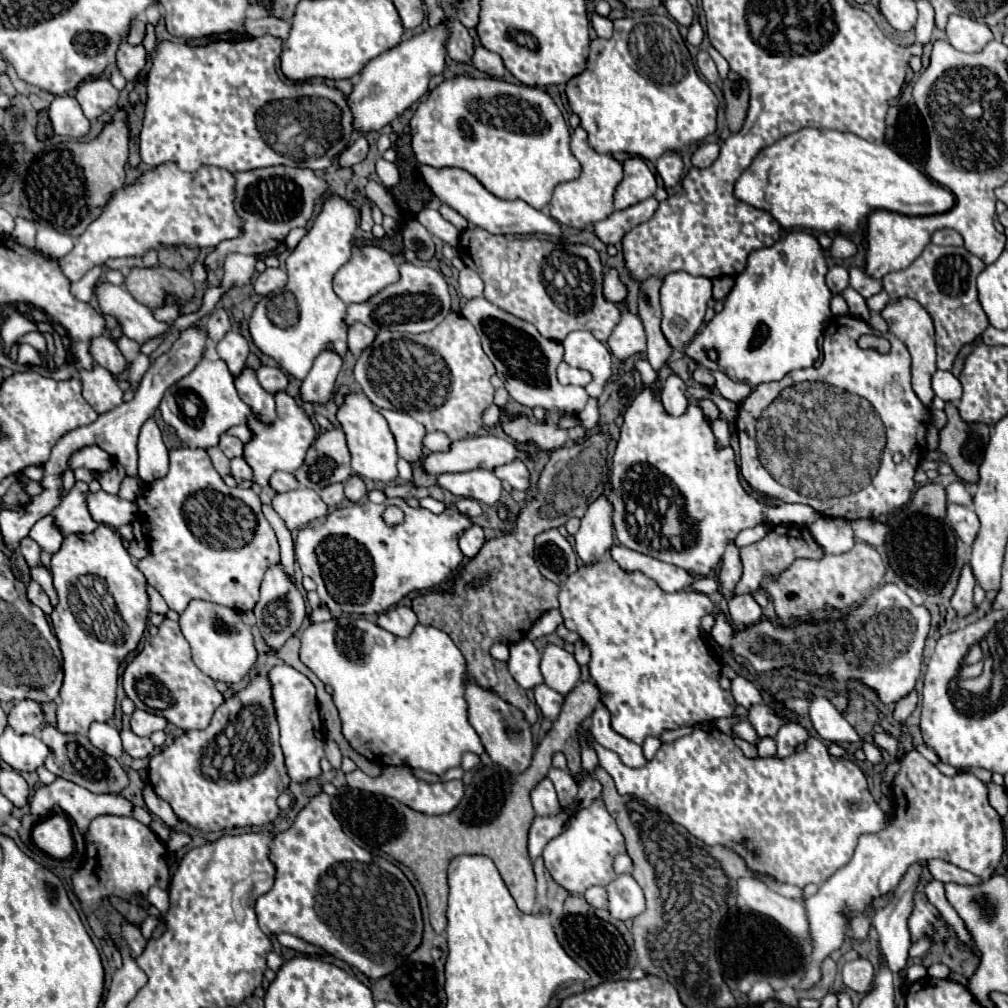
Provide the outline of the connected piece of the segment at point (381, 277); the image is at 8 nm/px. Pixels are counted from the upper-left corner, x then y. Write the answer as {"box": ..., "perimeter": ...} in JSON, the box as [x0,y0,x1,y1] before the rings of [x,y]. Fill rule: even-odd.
{"box":[334,246,398,304],"perimeter":[[[354,246],[350,260],[334,276],[334,292],[346,304],[364,302],[398,280],[398,266],[378,246]]]}

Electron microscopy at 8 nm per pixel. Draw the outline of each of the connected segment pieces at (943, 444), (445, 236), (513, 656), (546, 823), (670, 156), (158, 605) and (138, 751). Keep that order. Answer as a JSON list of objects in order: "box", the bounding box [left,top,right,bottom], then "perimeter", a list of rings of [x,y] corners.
[{"box":[938,402,990,482],"perimeter":[[[952,402],[946,404],[944,412],[948,422],[940,430],[938,456],[948,462],[964,482],[976,482],[978,466],[982,464],[984,450],[988,446],[990,428],[980,422],[964,422]]]},{"box":[416,208,460,246],"perimeter":[[[424,208],[424,210],[418,212],[416,220],[418,220],[430,234],[442,238],[446,244],[450,244],[450,246],[456,246],[456,244],[458,244],[460,232],[454,228],[454,224],[450,224],[448,220],[444,220],[438,210]]]},{"box":[508,638,544,690],"perimeter":[[[528,638],[510,644],[508,668],[514,680],[526,690],[544,682],[540,672],[540,652],[534,648],[534,644]]]},{"box":[528,810,570,860],"perimeter":[[[560,810],[560,814],[552,814],[552,818],[540,818],[540,816],[536,816],[532,820],[530,838],[528,838],[528,852],[530,852],[532,860],[536,856],[540,856],[542,850],[544,850],[544,846],[554,836],[558,836],[564,830],[568,818],[570,818],[570,814],[566,810]]]},{"box":[656,150,684,188],"perimeter":[[[674,150],[666,152],[666,154],[660,156],[658,162],[656,162],[656,170],[658,170],[658,174],[662,176],[666,188],[672,188],[672,186],[678,184],[680,174],[682,174],[682,168],[684,168],[682,158],[680,158],[680,154],[674,152]]]},{"box":[146,586,168,614],"perimeter":[[[146,586],[146,592],[150,596],[150,610],[158,612],[158,614],[166,614],[168,612],[168,604],[160,596],[160,592],[156,588],[152,588],[152,586]]]},{"box":[120,730,154,758],"perimeter":[[[122,730],[120,736],[122,736],[124,750],[126,750],[132,758],[146,758],[146,756],[150,756],[150,752],[154,750],[154,744],[150,742],[150,738],[136,736],[132,730]]]}]

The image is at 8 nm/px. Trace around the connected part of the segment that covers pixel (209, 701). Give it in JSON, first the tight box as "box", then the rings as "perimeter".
{"box":[124,620,224,730],"perimeter":[[[164,620],[156,636],[146,636],[142,650],[124,670],[124,690],[138,710],[156,712],[182,730],[206,728],[214,710],[224,704],[224,696],[216,690],[216,682],[202,674],[192,662],[190,646],[180,632],[178,622]]]}

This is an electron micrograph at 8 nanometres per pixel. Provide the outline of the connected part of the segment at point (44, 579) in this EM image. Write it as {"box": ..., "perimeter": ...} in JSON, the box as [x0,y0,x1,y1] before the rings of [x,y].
{"box":[32,564,58,606],"perimeter":[[[40,564],[40,566],[32,568],[32,580],[36,580],[36,582],[44,588],[44,592],[50,596],[52,606],[56,606],[58,598],[56,598],[56,590],[54,590],[54,586],[52,586],[52,572],[50,572],[46,566]]]}

